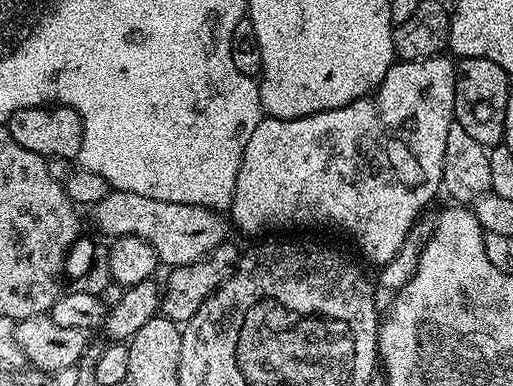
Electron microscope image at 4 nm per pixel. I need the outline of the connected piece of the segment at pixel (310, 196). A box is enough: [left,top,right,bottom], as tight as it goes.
[229,56,455,268]

